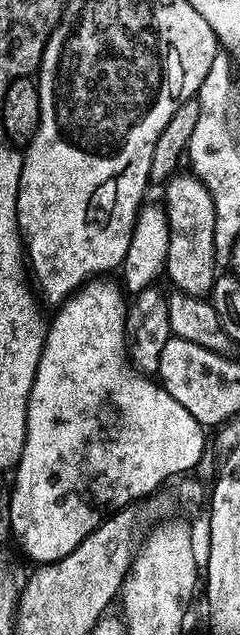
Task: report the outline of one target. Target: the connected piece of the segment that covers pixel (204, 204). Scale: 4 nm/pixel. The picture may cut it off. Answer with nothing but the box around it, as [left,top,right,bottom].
[162,176,218,296]

